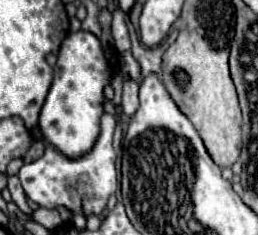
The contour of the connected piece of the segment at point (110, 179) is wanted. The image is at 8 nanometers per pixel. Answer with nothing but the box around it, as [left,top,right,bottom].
[19,114,119,216]

